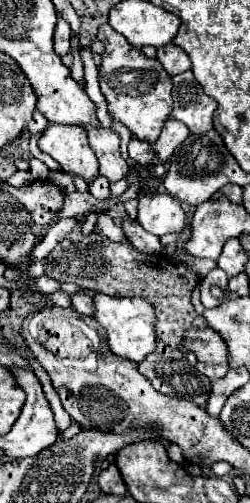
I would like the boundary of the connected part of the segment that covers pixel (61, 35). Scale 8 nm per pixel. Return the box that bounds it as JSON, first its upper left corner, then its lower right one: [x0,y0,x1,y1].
[54,17,70,55]

